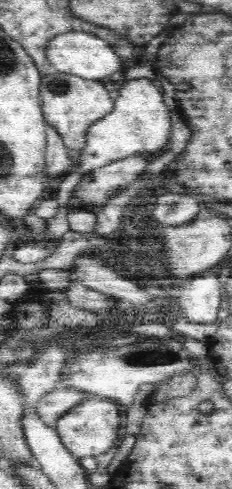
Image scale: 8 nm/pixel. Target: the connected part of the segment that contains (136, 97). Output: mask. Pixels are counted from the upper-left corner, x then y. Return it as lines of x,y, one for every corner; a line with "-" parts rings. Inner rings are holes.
134,79
119,89
112,111
98,119
84,133
84,153
80,155
78,171
86,173
118,159
143,153
146,156
162,154
169,147
174,111
162,100
162,89
157,81

